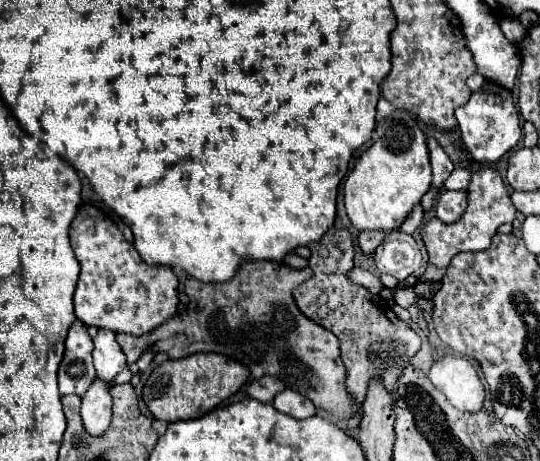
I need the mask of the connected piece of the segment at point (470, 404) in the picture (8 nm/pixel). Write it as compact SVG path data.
M451 355L437 359L429 371L429 379L457 409L473 413L483 407L485 391L475 367L467 359Z

